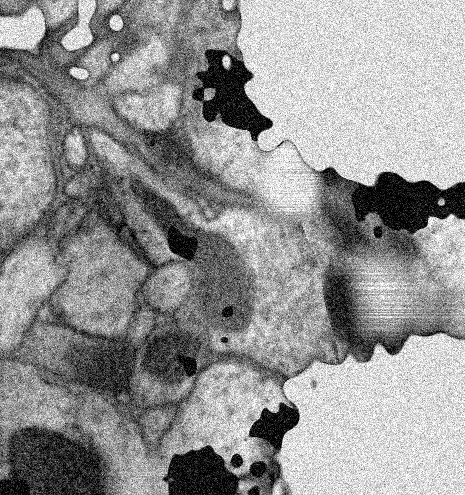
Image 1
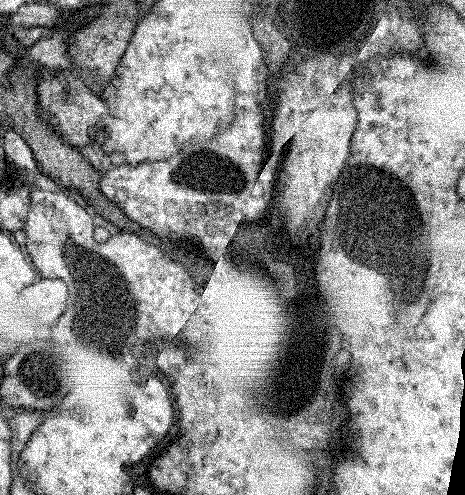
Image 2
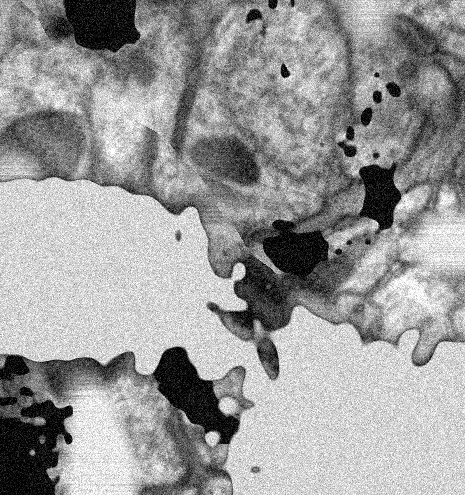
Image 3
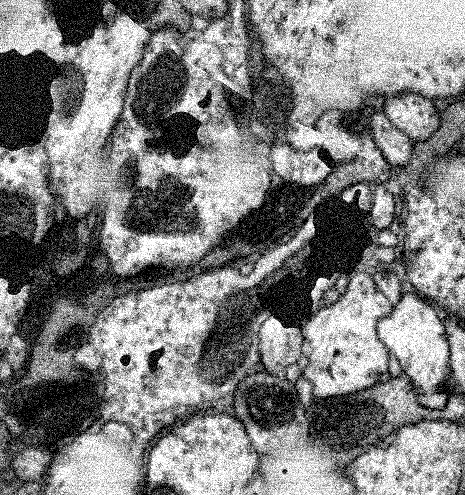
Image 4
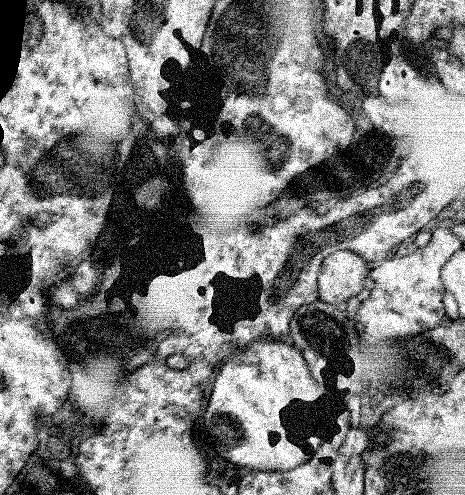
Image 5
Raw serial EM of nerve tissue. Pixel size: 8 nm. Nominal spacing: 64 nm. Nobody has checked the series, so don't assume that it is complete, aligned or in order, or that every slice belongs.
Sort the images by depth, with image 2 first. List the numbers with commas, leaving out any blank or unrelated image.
2, 3, 1, 4, 5

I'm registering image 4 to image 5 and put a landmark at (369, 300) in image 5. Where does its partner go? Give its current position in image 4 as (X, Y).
(309, 362)

